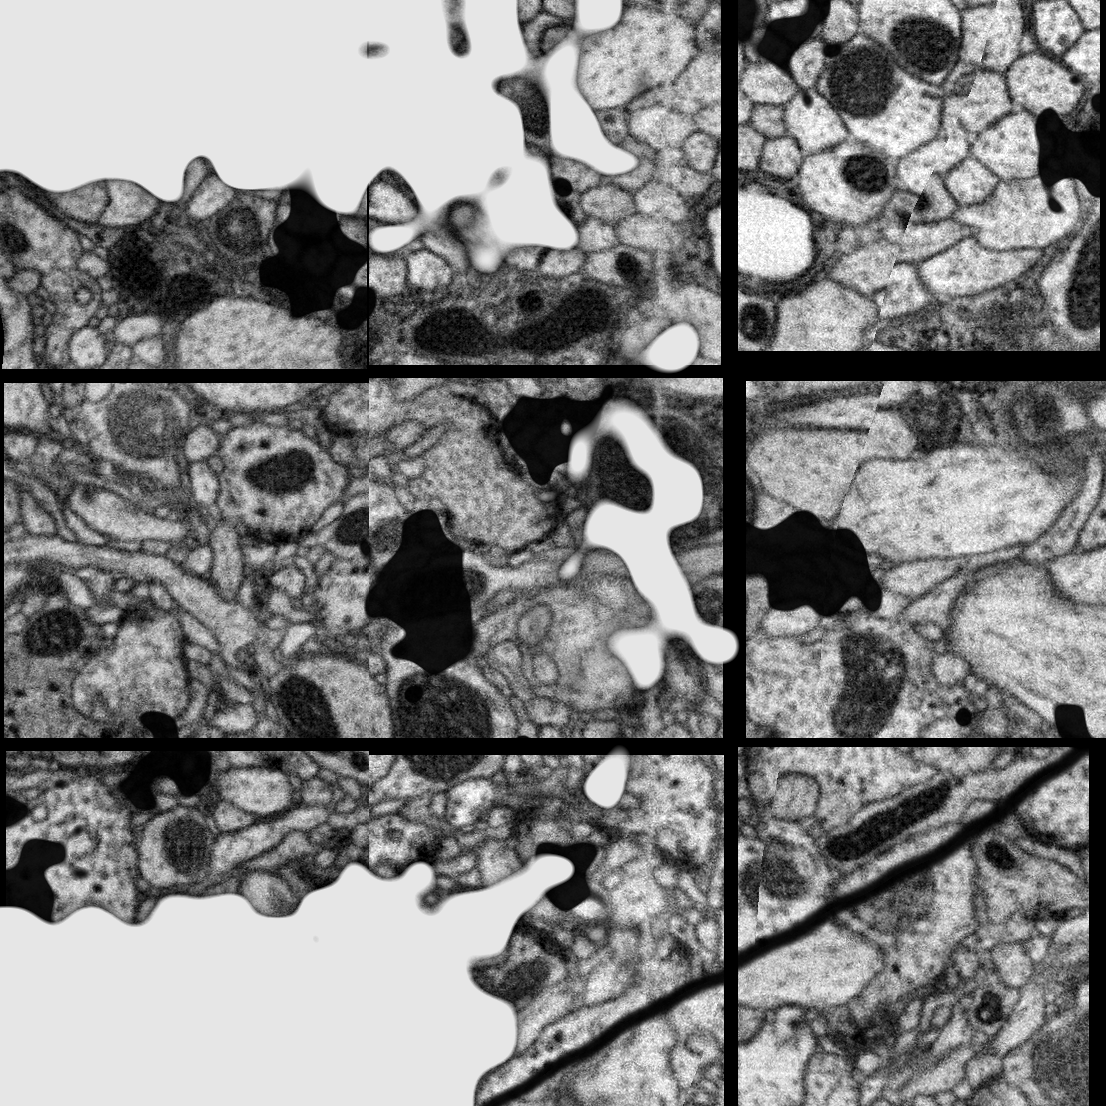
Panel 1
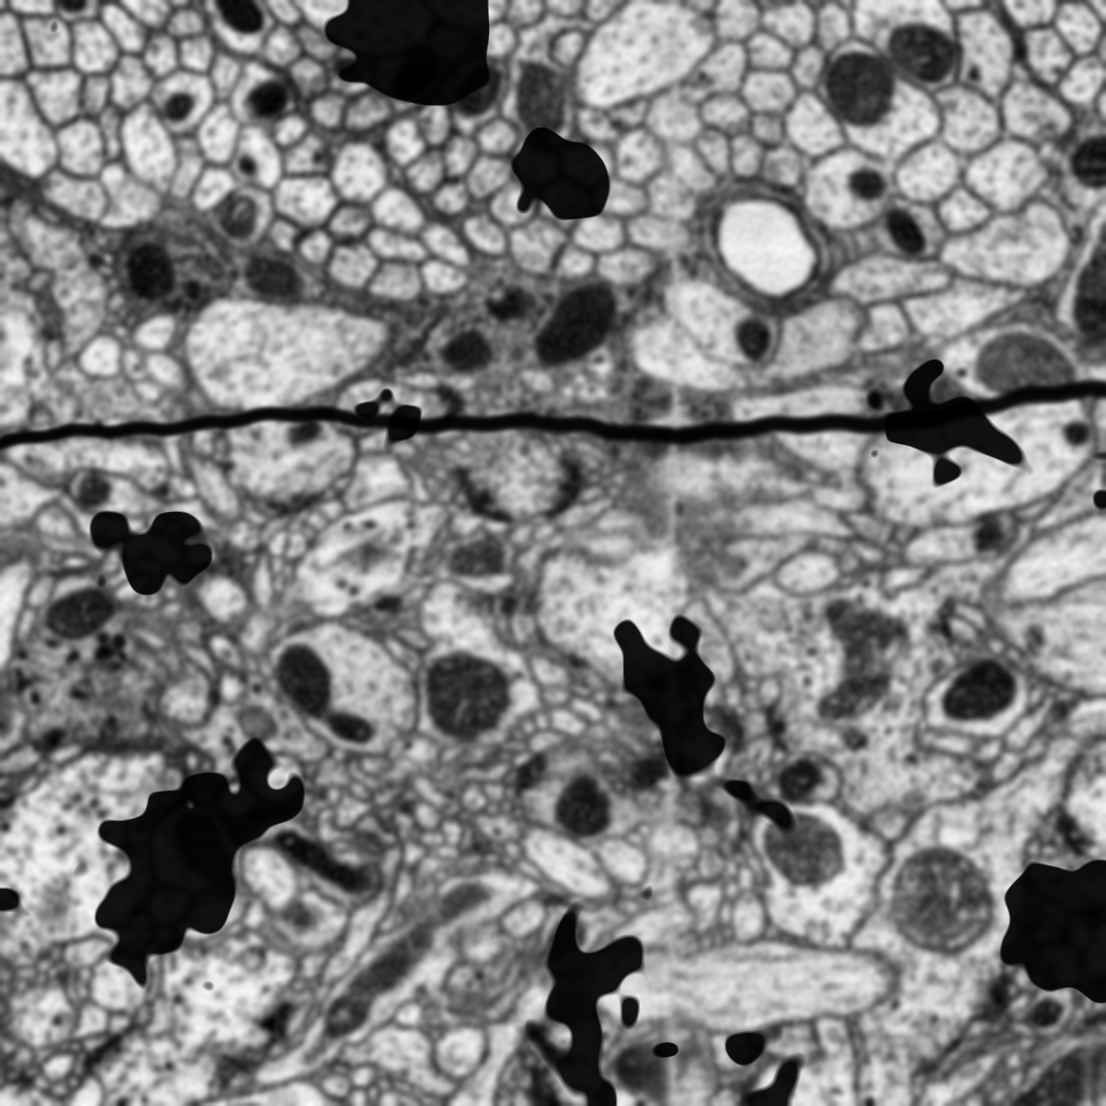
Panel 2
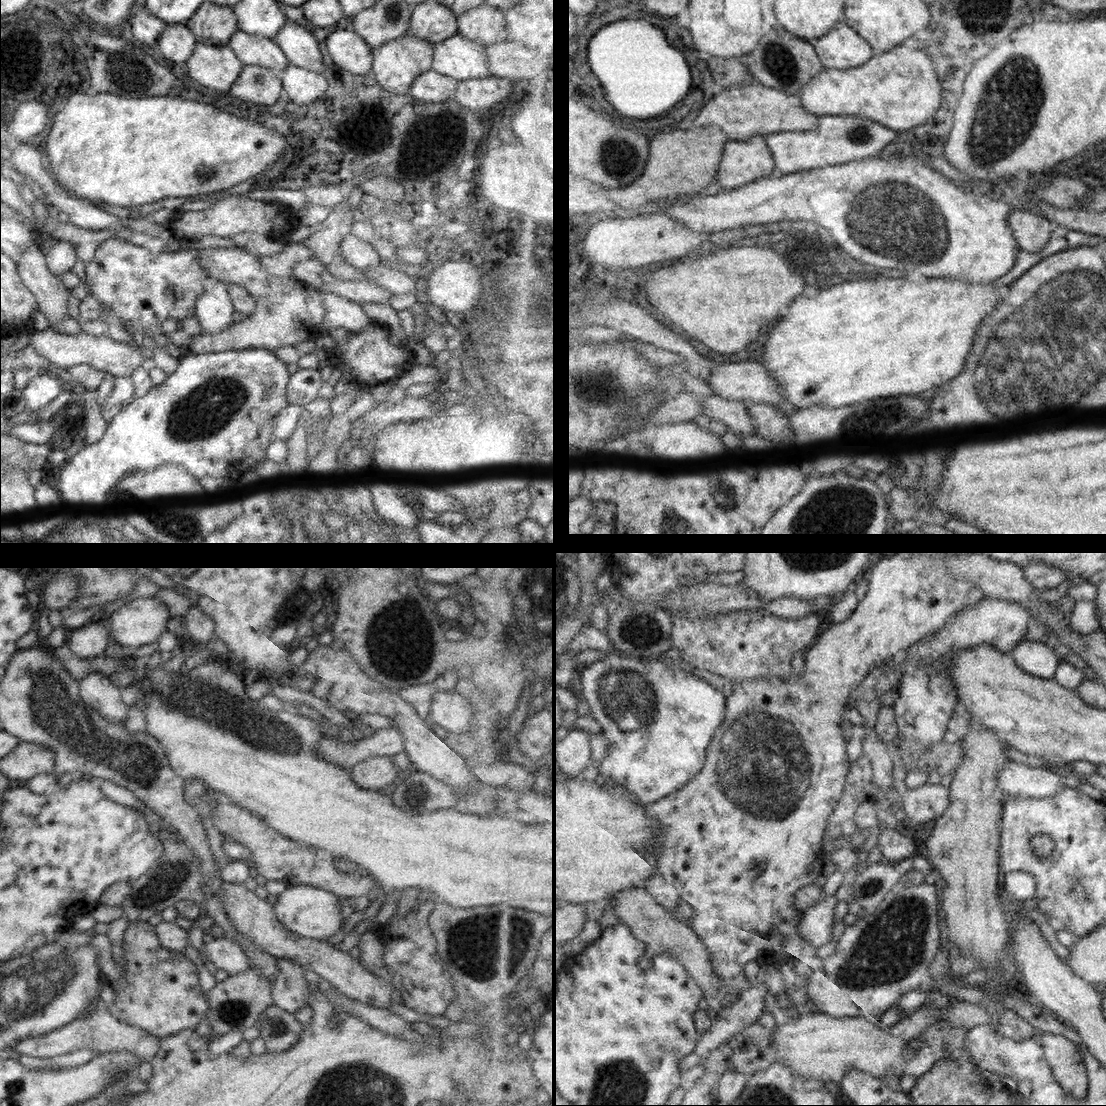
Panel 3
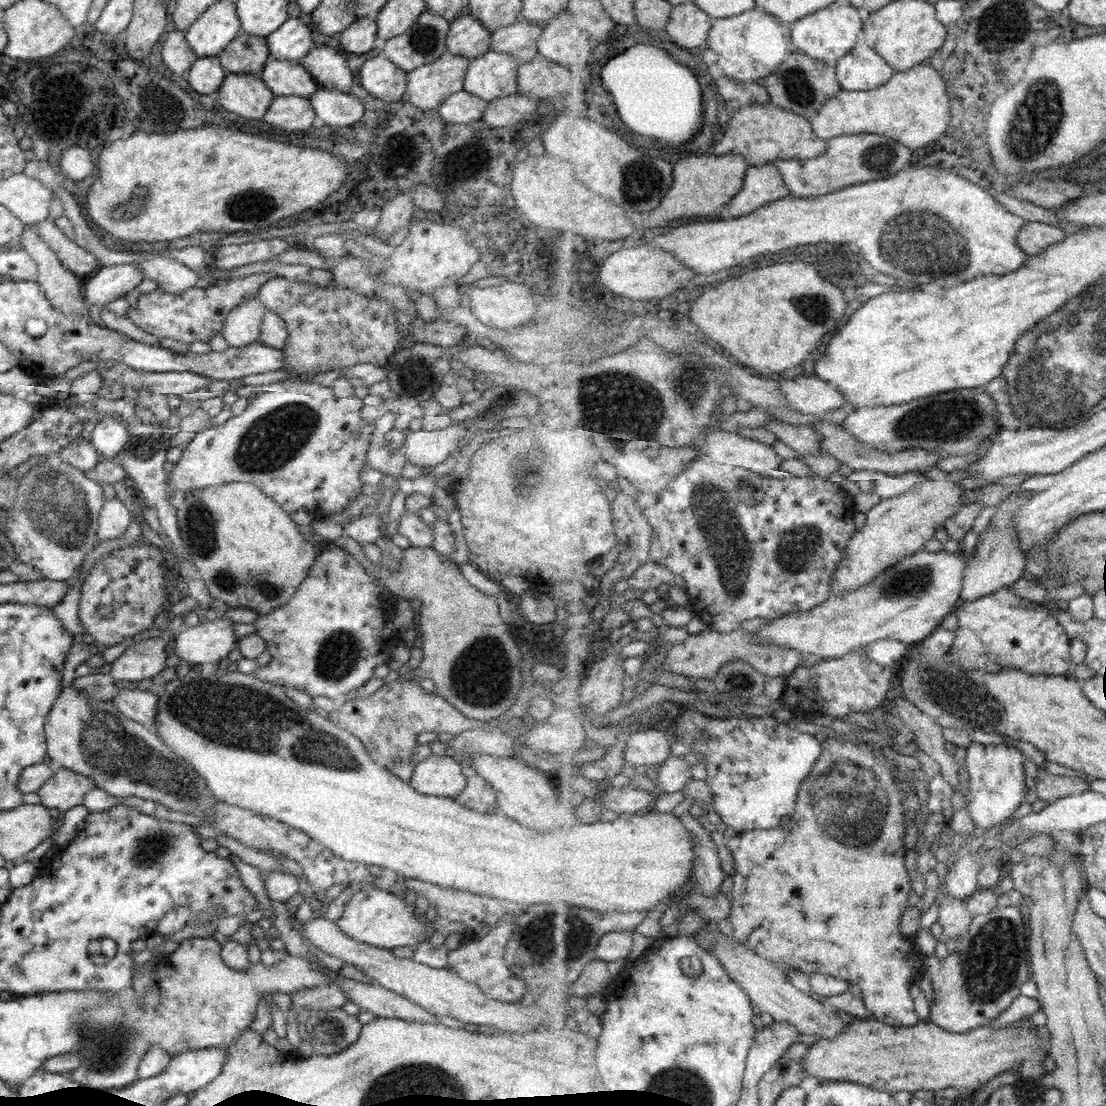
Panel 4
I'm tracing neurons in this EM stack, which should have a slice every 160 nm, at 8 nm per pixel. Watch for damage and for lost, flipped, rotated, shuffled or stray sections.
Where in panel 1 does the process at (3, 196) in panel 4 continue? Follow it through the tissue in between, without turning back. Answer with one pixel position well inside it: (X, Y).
(87, 349)

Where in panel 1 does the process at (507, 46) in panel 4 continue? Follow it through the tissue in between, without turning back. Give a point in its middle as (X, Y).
(607, 202)

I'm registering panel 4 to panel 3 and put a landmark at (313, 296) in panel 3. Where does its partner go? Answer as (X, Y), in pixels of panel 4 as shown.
(353, 322)

